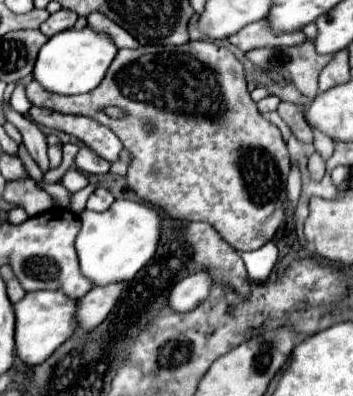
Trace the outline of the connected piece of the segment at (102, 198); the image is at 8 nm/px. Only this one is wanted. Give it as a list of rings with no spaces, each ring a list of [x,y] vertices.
[[[98,187],[98,189],[90,195],[90,199],[88,199],[88,203],[86,203],[86,209],[90,209],[90,211],[106,211],[112,203],[114,203],[112,193],[106,191],[106,189],[102,189],[102,187]]]

